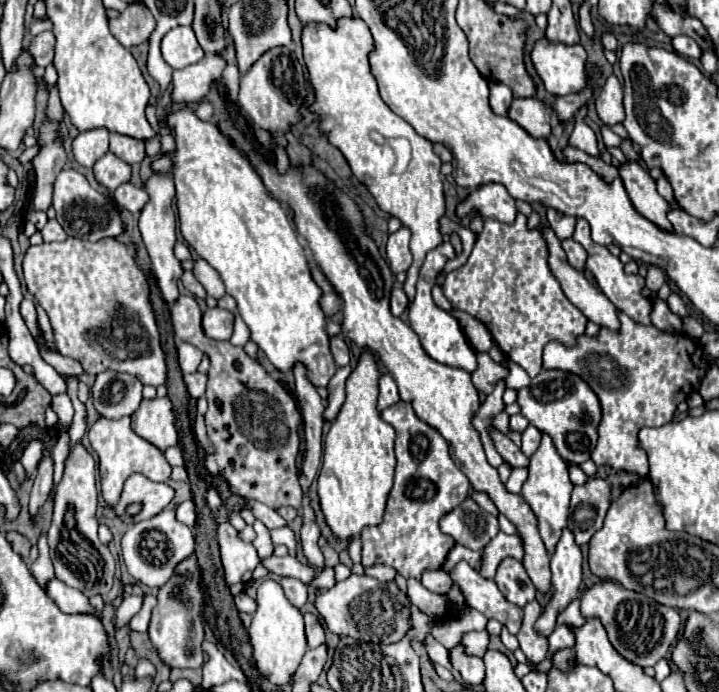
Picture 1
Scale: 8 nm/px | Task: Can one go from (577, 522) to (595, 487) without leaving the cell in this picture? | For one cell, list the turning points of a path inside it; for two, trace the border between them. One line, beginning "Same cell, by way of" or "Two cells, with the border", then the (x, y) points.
Same cell, by way of (586, 503)

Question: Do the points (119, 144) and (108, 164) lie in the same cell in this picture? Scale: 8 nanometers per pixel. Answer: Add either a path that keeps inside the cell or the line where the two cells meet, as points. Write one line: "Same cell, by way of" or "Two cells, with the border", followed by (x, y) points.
Two cells, with the border (109, 151), (112, 152), (112, 154), (115, 154), (118, 158), (120, 158), (120, 160), (123, 160), (124, 162), (127, 162), (128, 164), (132, 165)

